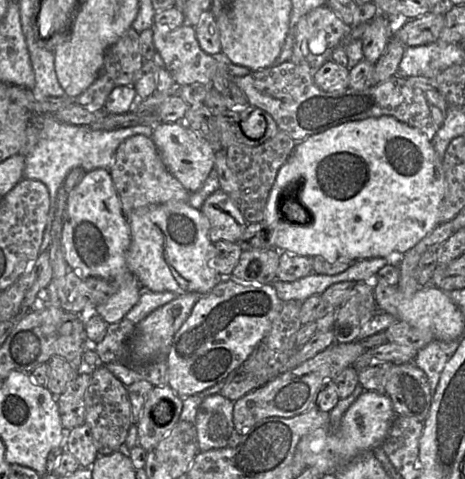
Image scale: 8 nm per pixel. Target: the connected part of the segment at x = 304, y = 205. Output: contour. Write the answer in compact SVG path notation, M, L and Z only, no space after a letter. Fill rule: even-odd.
M383 115L380 117L373 117L373 118L367 118L367 119L358 120L358 121L346 122L338 126L329 128L323 132L310 135L303 140L299 140L295 142L296 142L296 146L292 154L290 155L290 157L287 159L287 161L284 163L284 165L279 169L277 173L276 180L270 191L268 201L266 204L266 209L265 209L264 222L272 229L274 248L279 250L280 252L296 253L300 256L305 256L305 257L322 258L330 263L334 263L337 261L358 261L358 260L370 259L370 258L376 258L376 257L387 258L390 262L392 261L393 257L400 257L409 249L414 247L424 237L426 237L432 230L434 230L437 225L440 224L440 209L442 207L442 204L445 198L445 189L446 189L443 161L436 153L432 140L428 139L427 136L423 134L417 128L409 126L392 116Z

